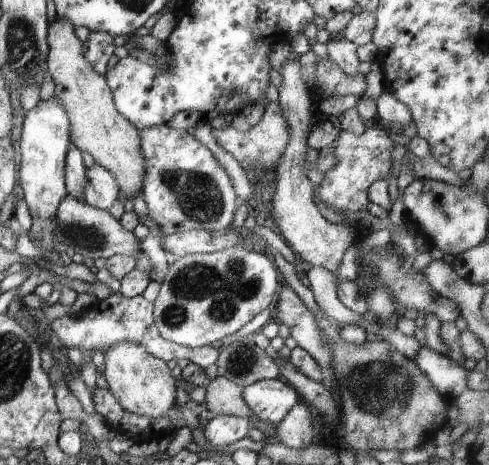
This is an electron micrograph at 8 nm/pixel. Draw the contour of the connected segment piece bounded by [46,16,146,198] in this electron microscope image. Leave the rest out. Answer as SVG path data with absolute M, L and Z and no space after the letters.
M58 16L48 25L46 71L55 84L54 96L67 112L71 143L82 152L91 154L96 163L116 177L119 189L128 198L134 198L137 193L141 193L146 173L139 129L116 110L107 80L86 60L83 42L76 37L74 30L75 26L68 19Z

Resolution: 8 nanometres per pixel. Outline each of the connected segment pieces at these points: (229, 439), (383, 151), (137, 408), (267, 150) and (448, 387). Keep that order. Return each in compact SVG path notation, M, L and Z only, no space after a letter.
M215 415L203 428L206 442L214 448L228 446L246 437L252 424L244 417L234 415Z
M378 123L361 135L340 131L333 141L332 154L336 157L336 164L324 174L323 182L318 192L318 200L338 210L366 210L370 200L367 192L370 185L378 179L388 179L392 174L392 152L394 142L389 131Z
M120 341L104 352L104 376L108 390L124 410L139 415L158 418L176 404L176 379L166 361L152 356L144 345L132 341Z
M270 101L265 106L262 118L258 125L251 126L249 130L239 131L232 125L229 125L222 130L211 128L212 136L216 142L230 152L234 158L239 162L239 165L244 170L254 167L268 167L275 166L276 161L280 159L289 143L289 124L287 118L283 115L283 110L279 101Z
M428 346L420 347L414 362L442 395L457 397L468 382L468 370Z

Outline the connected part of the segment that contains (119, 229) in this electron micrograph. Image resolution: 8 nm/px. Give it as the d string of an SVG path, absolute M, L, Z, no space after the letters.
M67 196L59 204L55 235L59 242L69 247L70 253L80 254L86 258L106 260L114 255L126 255L136 262L139 260L141 241L132 231L124 228L108 211L91 207L74 197Z

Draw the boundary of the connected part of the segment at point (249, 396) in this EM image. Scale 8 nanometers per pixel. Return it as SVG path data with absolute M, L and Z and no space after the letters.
M262 379L243 387L244 400L254 416L266 422L280 422L300 402L299 394L286 380Z

